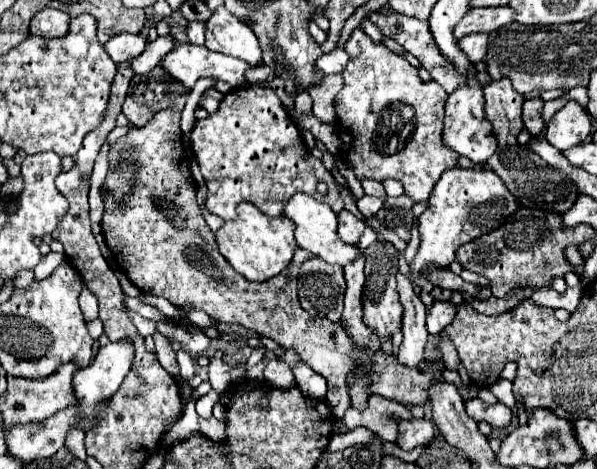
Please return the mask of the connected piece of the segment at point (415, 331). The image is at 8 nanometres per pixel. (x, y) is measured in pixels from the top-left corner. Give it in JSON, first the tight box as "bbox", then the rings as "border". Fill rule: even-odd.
{"bbox":[395,274,429,368],"border":[[[399,274],[397,288],[403,304],[403,344],[395,354],[395,360],[407,368],[415,368],[423,362],[423,352],[429,336],[425,328],[425,304],[415,294],[407,276]]]}

